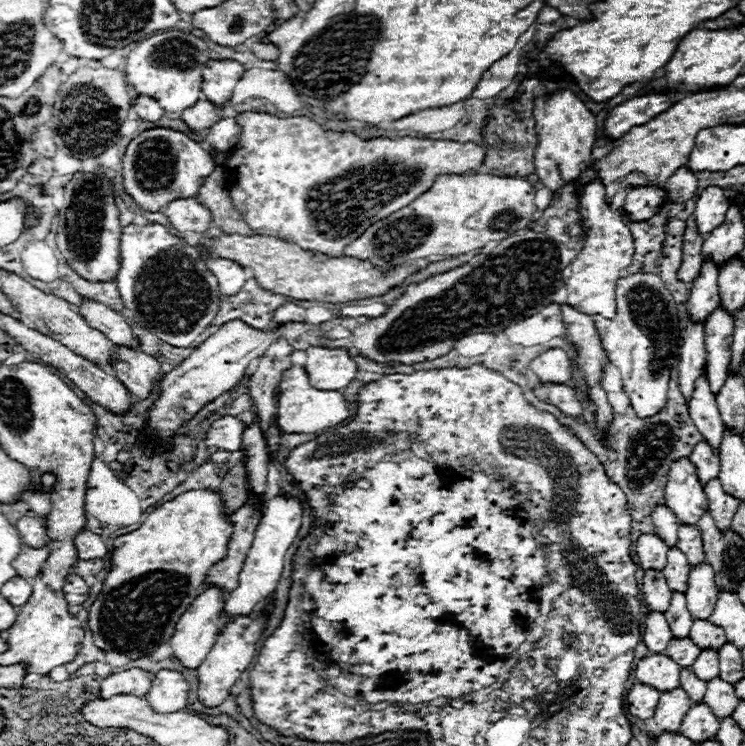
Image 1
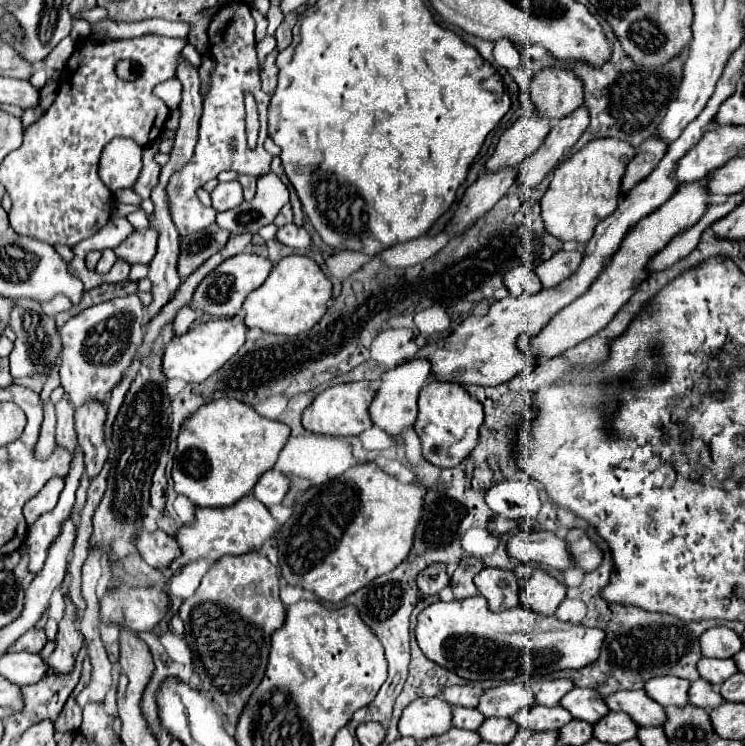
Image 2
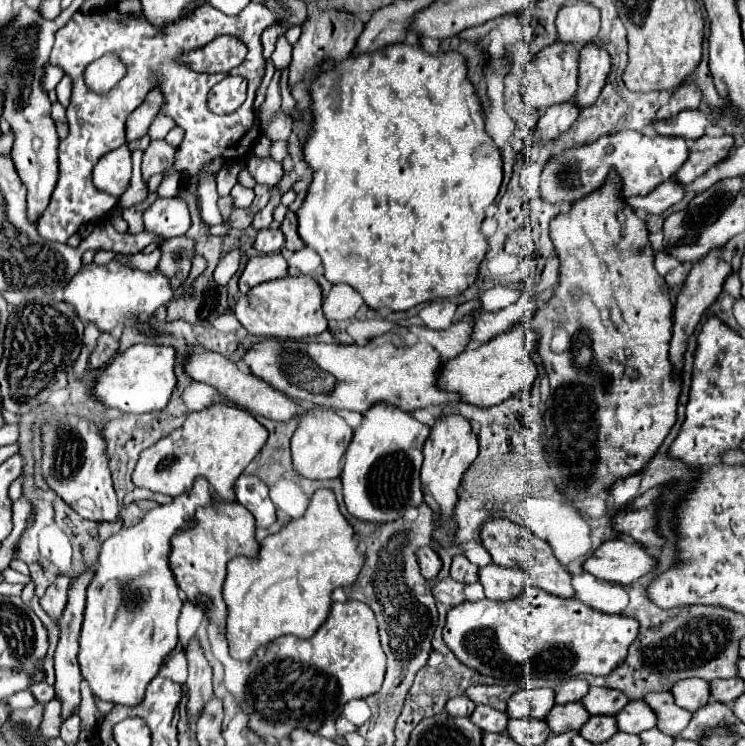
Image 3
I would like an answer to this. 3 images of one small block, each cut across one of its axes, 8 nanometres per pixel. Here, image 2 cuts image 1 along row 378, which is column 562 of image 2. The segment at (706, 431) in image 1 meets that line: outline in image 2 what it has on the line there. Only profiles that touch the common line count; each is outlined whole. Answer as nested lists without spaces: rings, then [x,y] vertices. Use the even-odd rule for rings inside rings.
[[[574,688],[570,690],[570,694],[566,694],[566,698],[562,698],[560,702],[574,718],[584,720],[588,724],[596,724],[604,714],[608,714],[610,710],[606,708],[604,698],[590,688]]]

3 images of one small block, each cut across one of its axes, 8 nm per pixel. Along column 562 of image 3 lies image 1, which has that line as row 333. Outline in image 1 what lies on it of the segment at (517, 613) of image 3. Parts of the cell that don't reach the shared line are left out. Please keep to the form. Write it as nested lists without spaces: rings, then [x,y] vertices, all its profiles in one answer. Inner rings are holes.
[[[632,274],[618,278],[616,316],[612,320],[594,318],[602,348],[606,350],[608,360],[620,370],[624,392],[638,416],[654,416],[654,412],[660,412],[666,406],[670,368],[680,348],[678,322],[676,302],[656,274]]]

